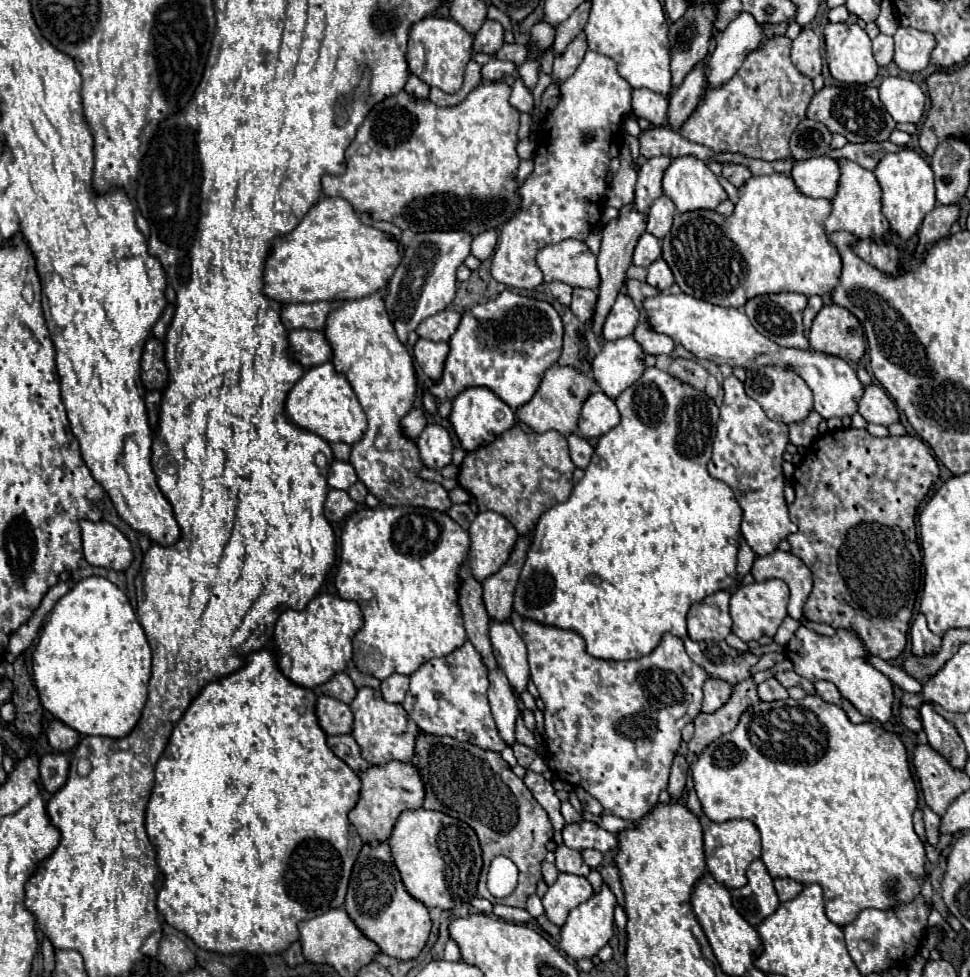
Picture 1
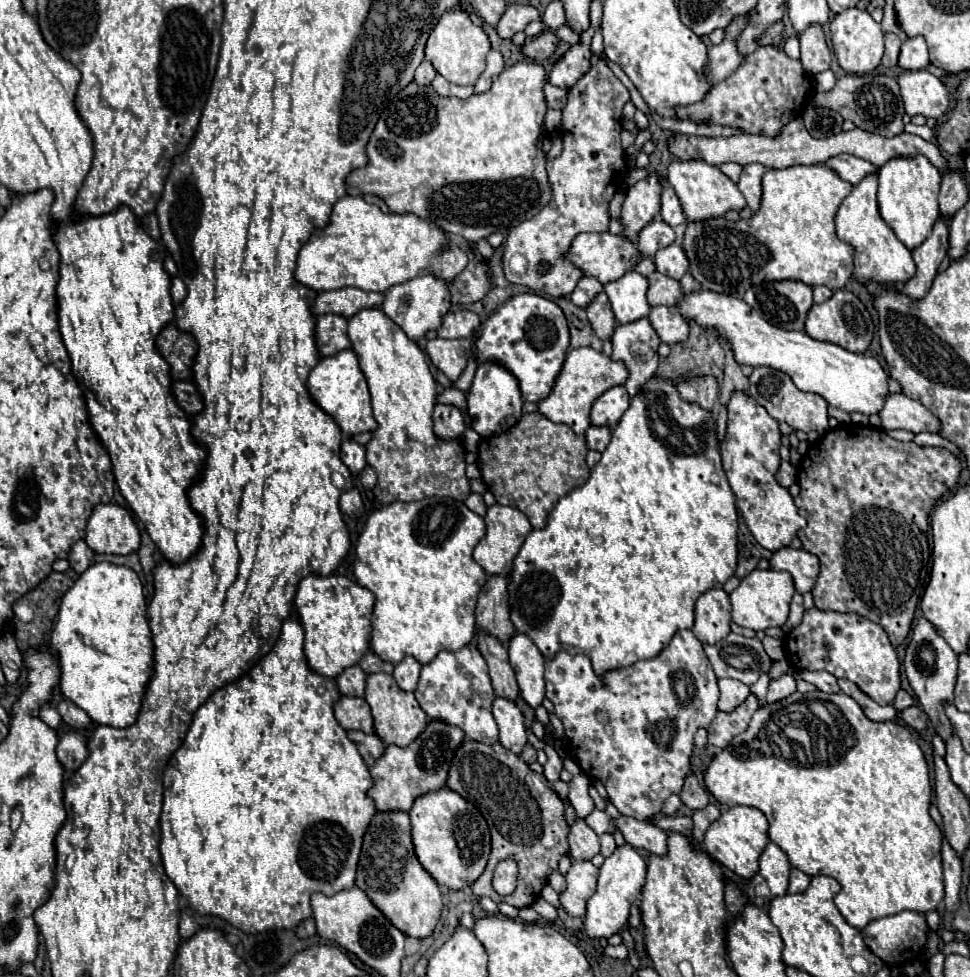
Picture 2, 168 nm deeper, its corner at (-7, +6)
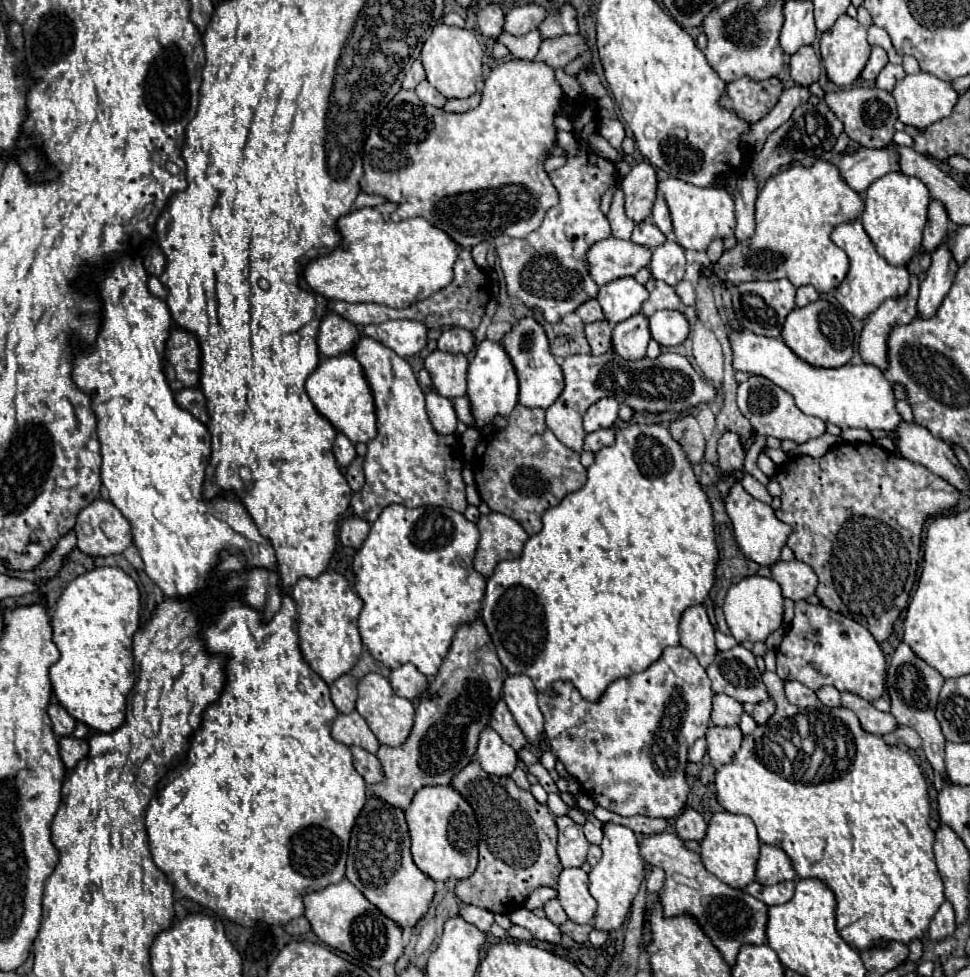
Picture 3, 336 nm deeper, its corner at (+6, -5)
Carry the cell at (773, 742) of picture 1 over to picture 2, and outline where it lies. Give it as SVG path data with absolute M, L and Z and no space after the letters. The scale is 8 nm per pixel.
M819 690L801 694L793 692L789 698L765 704L763 708L757 708L749 728L741 734L737 734L727 748L723 748L707 766L705 770L705 786L713 794L713 798L723 806L753 806L761 810L769 820L769 838L775 842L789 858L791 866L805 872L807 876L817 876L823 872L823 876L831 876L841 884L841 892L833 898L835 906L847 920L847 924L855 928L865 928L871 920L899 914L903 910L915 910L915 912L929 912L935 910L943 900L943 870L941 870L941 848L939 848L939 828L929 816L929 804L931 804L931 782L929 782L929 770L927 762L923 758L923 752L917 744L917 740L911 736L907 726L897 722L873 722L869 720L861 706L847 694L825 694Z

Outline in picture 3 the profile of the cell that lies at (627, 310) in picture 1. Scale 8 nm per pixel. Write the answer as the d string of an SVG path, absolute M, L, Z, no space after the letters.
M634 277L614 279L600 287L598 303L606 311L606 317L612 325L640 313L642 303L648 299L648 291Z

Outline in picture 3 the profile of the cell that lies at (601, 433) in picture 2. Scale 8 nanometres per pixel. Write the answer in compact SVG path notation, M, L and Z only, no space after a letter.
M610 427L610 429L598 429L594 433L588 433L586 435L586 441L584 441L584 451L600 451L602 447L608 447L608 445L614 445L614 435L616 431Z

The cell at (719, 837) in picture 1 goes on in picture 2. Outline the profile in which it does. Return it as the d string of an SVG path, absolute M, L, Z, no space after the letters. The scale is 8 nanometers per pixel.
M733 806L721 812L721 816L711 824L711 828L705 832L703 846L711 858L721 862L725 868L735 872L737 876L749 880L759 872L759 856L769 844L767 836L767 818L761 810L751 806Z

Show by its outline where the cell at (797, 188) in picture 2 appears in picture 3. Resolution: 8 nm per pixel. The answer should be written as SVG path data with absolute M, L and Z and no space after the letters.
M816 161L810 167L794 165L782 169L778 175L770 177L756 199L756 233L746 239L746 243L738 243L734 249L724 251L720 261L712 265L708 271L724 285L738 285L742 281L754 279L790 279L792 285L812 285L818 293L828 293L836 289L848 273L848 255L830 239L830 233L836 225L858 219L864 213L864 199L858 191L854 191L840 175L840 169L830 161Z

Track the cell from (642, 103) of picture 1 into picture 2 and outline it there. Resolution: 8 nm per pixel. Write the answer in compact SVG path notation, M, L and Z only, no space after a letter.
M759 46L753 54L749 54L743 60L743 64L731 76L715 84L701 102L679 106L675 108L675 112L679 120L691 120L695 124L731 126L747 134L775 138L781 134L783 126L787 126L799 112L803 112L809 90L811 80L803 72L799 60L789 58L781 48Z

